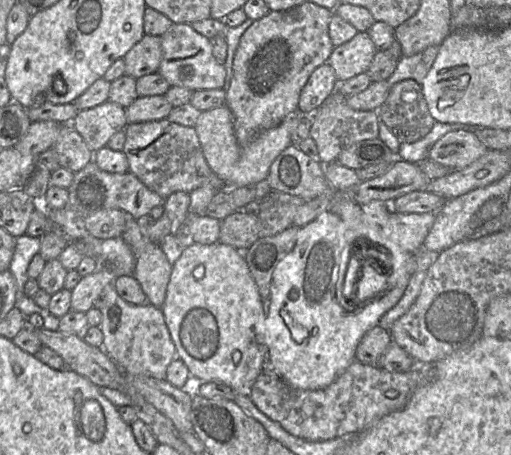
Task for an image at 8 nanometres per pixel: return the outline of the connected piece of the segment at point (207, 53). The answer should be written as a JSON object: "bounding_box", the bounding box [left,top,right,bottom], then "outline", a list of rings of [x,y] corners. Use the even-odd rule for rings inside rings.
{"bounding_box":[159,23,226,91],"outline":[[[173,23],[161,36],[163,57],[159,72],[171,86],[180,86],[192,91],[221,89],[225,84],[226,69],[214,55],[210,39],[195,31],[189,23]]]}

